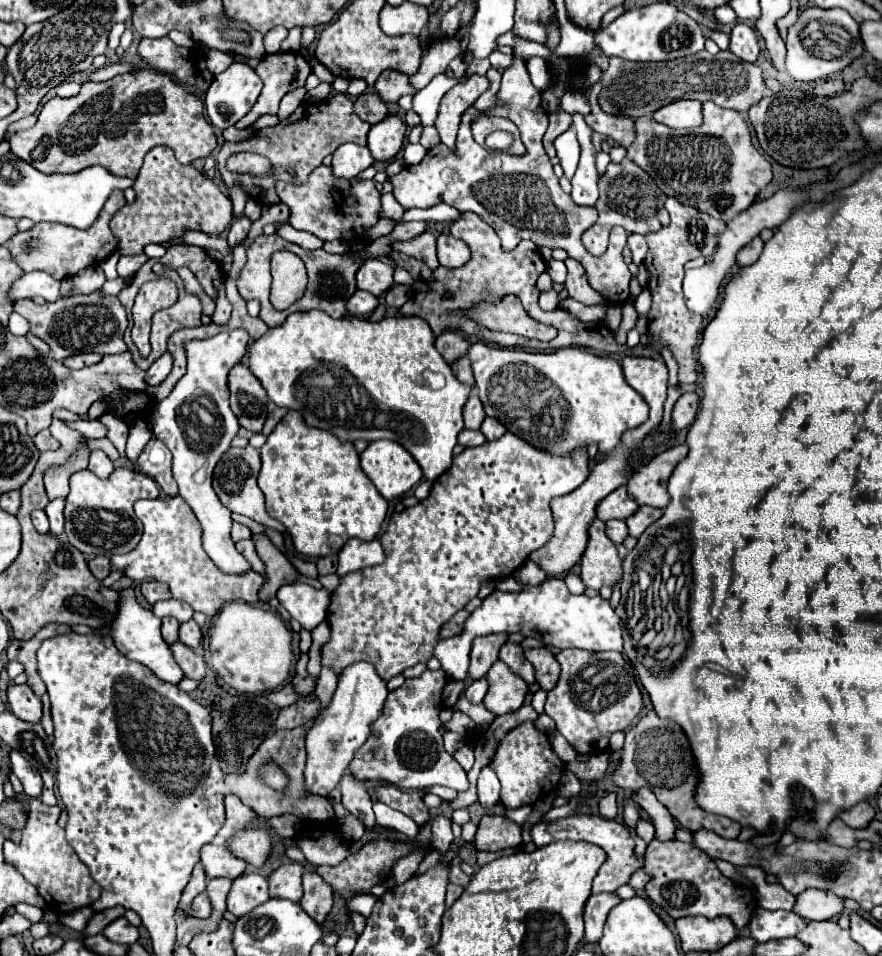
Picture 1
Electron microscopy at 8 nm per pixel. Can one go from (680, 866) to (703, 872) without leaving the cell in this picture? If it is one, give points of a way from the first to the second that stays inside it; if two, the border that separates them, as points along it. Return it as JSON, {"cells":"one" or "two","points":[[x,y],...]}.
{"cells":"one","points":[[692,871]]}

